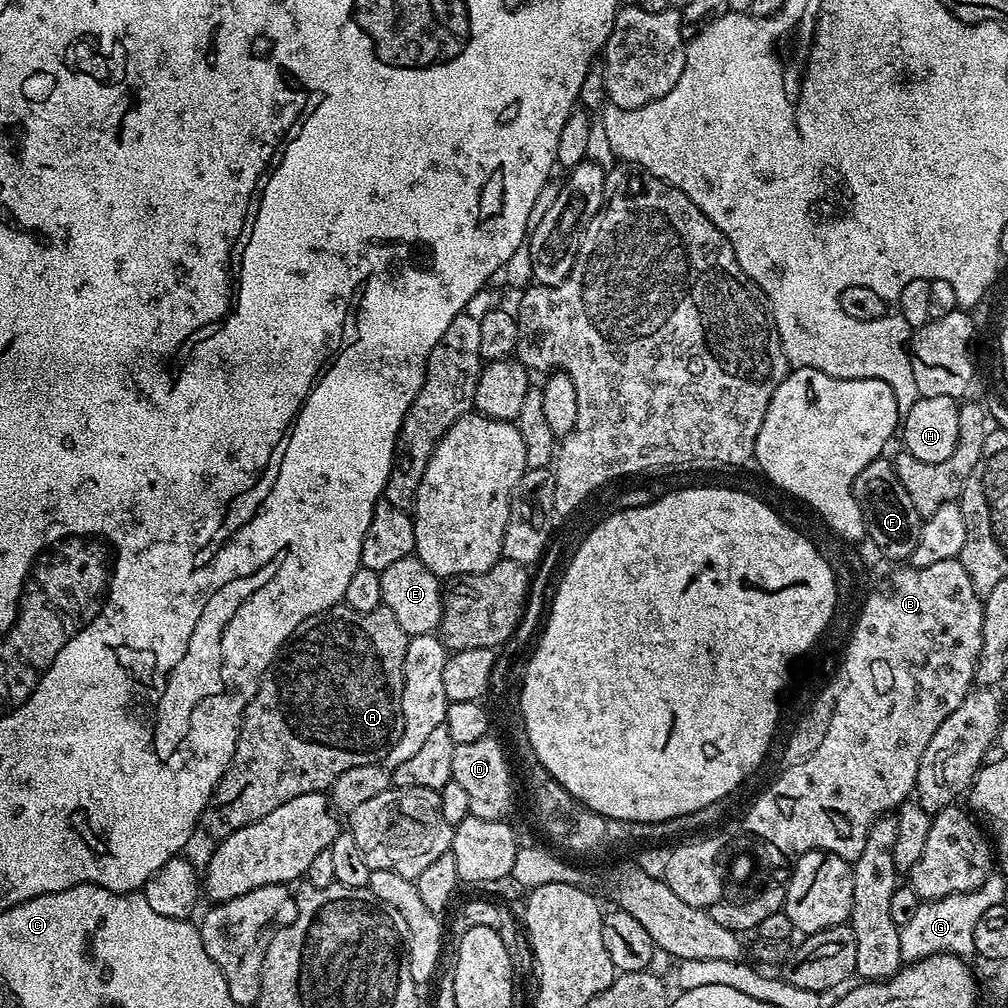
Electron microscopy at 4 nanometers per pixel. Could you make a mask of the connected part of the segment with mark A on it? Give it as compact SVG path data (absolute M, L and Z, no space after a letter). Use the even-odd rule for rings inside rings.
M346 606L328 608L322 614L314 614L306 618L294 630L294 634L284 643L280 650L280 655L272 662L271 668L260 680L258 690L254 698L246 706L244 720L240 723L240 733L238 742L234 746L234 758L230 758L230 766L222 774L218 786L210 794L208 805L204 807L204 812L200 816L199 827L204 828L208 836L213 836L213 841L225 840L230 834L242 830L242 826L250 826L270 810L278 810L282 802L290 802L290 798L298 798L298 794L310 794L311 792L324 792L331 789L334 781L346 774L346 770L354 770L354 766L366 766L367 764L378 764L384 761L390 746L398 742L398 734L402 734L402 686L404 685L404 663L406 662L406 646L410 637L404 633L402 626L398 626L398 618L390 614L390 610L381 607L378 610L370 610L366 614L358 614L358 610L350 610Z

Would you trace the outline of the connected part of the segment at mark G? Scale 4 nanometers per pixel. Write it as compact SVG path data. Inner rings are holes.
M990 874L978 886L969 892L958 892L943 896L937 900L925 900L918 906L914 918L900 925L900 959L904 962L915 962L932 956L935 952L951 952L961 958L971 957L975 953L974 922L995 904L1001 903L1004 897L1005 877Z

